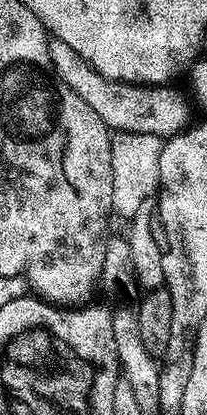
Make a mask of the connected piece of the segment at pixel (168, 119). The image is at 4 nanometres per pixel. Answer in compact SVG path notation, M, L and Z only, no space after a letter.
M54 40L49 46L49 64L55 76L79 99L83 99L83 103L87 103L87 107L91 107L91 111L95 111L95 115L99 115L99 119L103 119L110 130L118 133L146 133L168 139L186 128L185 109L175 94L168 93L168 88L134 87L108 81L82 57L75 55L67 43L59 40Z

